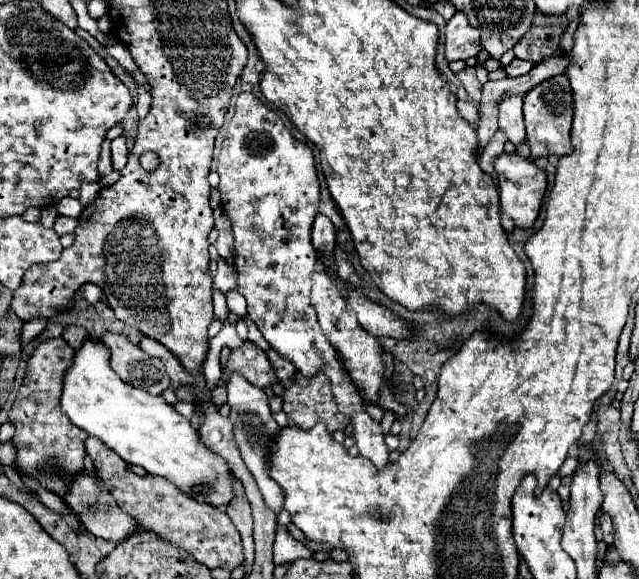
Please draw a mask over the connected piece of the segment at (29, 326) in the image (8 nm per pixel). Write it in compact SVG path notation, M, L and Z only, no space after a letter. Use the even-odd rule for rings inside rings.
M32 319L32 321L25 322L20 338L22 345L26 345L30 343L32 339L38 337L38 335L44 331L46 323L49 322L50 319Z

